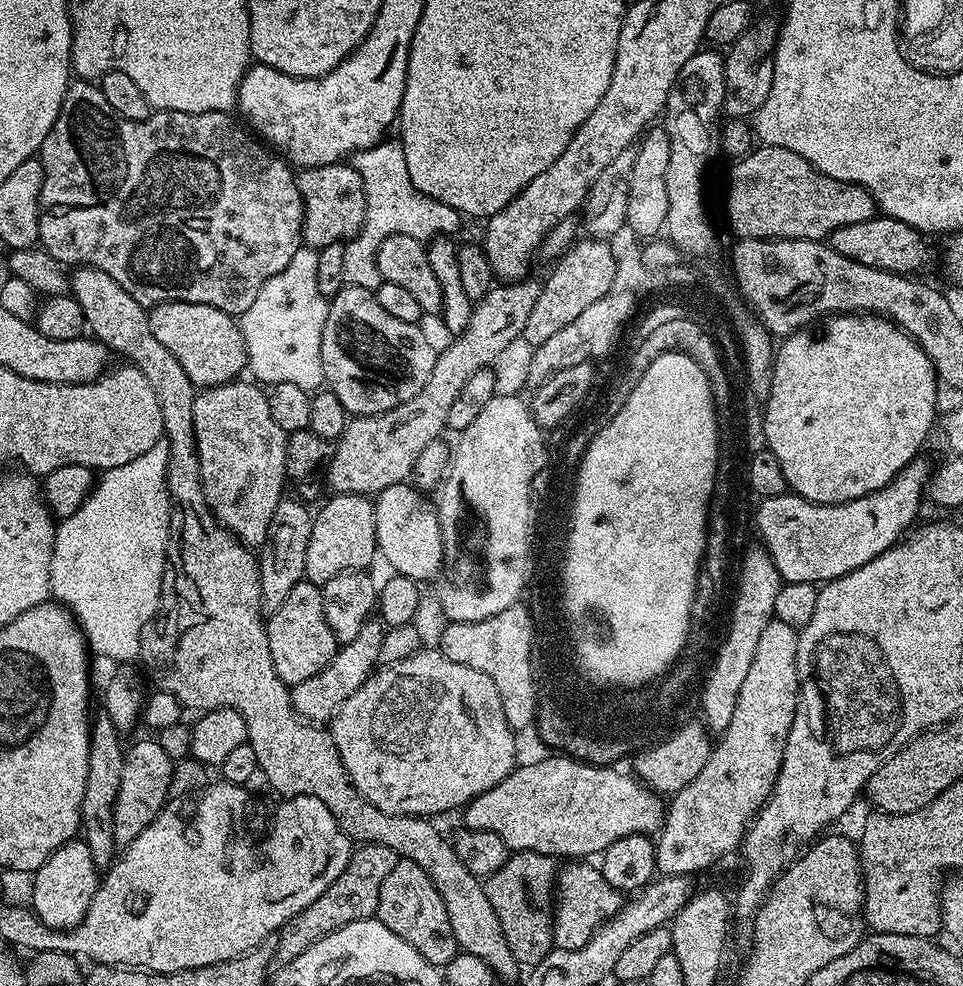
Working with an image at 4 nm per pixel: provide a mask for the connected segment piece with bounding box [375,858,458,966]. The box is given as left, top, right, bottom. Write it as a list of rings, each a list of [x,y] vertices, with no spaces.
[[[397,859],[394,870],[386,874],[382,882],[382,891],[378,894],[378,910],[375,919],[380,920],[402,942],[410,942],[426,962],[437,966],[446,966],[456,957],[457,946],[454,930],[450,930],[450,918],[446,906],[442,906],[442,894],[434,890],[434,882],[426,878],[426,870],[414,862]]]

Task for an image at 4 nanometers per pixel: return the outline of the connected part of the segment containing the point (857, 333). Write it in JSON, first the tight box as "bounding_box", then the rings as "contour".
{"bounding_box":[763,314,938,504],"contour":[[[833,314],[823,321],[824,336],[815,336],[812,330],[801,330],[785,336],[779,341],[774,352],[772,365],[772,385],[766,401],[766,411],[763,413],[764,444],[767,451],[778,458],[778,466],[782,466],[782,474],[786,474],[789,489],[795,495],[806,498],[815,504],[841,504],[854,498],[862,498],[874,490],[882,490],[882,486],[891,484],[892,479],[912,460],[921,455],[920,447],[928,440],[928,435],[934,432],[938,420],[936,412],[936,388],[938,377],[936,367],[930,358],[918,346],[918,342],[886,316],[871,314]]]}

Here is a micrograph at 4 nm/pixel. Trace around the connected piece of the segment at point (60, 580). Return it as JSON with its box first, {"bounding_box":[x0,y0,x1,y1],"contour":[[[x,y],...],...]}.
{"bounding_box":[50,438,173,661],"contour":[[[157,438],[146,454],[138,454],[126,466],[109,468],[101,476],[84,504],[59,521],[50,564],[51,595],[76,617],[95,655],[97,652],[108,660],[135,661],[140,655],[142,630],[160,610],[160,590],[164,586],[173,506],[168,493],[168,441]]]}

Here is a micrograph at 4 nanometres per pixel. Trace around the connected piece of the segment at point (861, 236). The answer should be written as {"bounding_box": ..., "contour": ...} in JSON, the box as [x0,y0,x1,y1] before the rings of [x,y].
{"bounding_box":[830,214,928,274],"contour":[[[878,214],[872,220],[844,224],[834,230],[830,247],[854,262],[862,262],[862,266],[874,266],[878,270],[901,274],[920,274],[928,264],[928,244],[924,240],[927,240],[925,233],[911,228],[906,222]]]}

